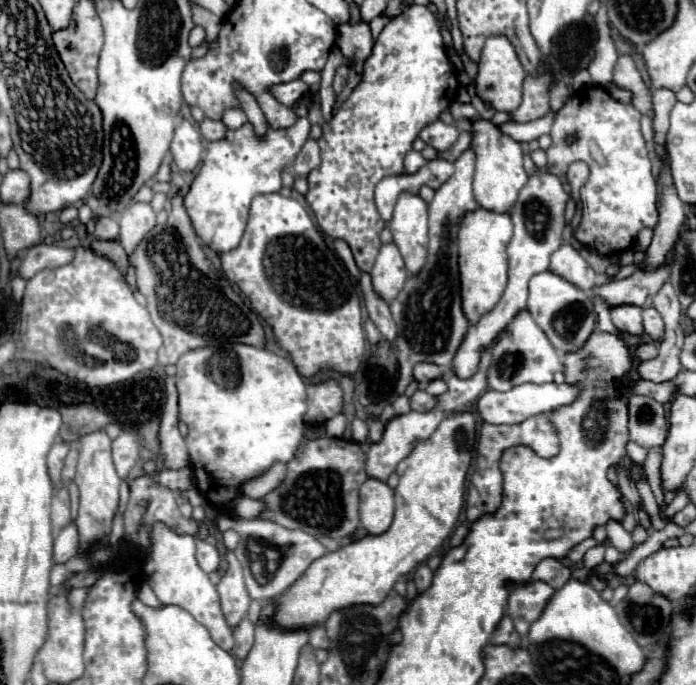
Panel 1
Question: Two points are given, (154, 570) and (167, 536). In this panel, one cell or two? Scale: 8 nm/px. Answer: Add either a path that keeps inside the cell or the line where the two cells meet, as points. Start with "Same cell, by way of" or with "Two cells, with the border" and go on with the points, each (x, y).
Same cell, by way of (162, 553)

